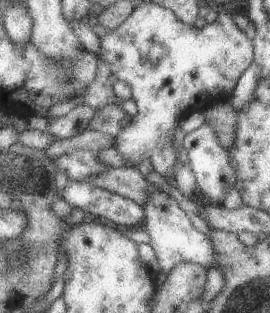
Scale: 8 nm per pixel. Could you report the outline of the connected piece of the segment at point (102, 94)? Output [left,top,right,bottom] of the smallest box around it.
[74,59,119,108]

